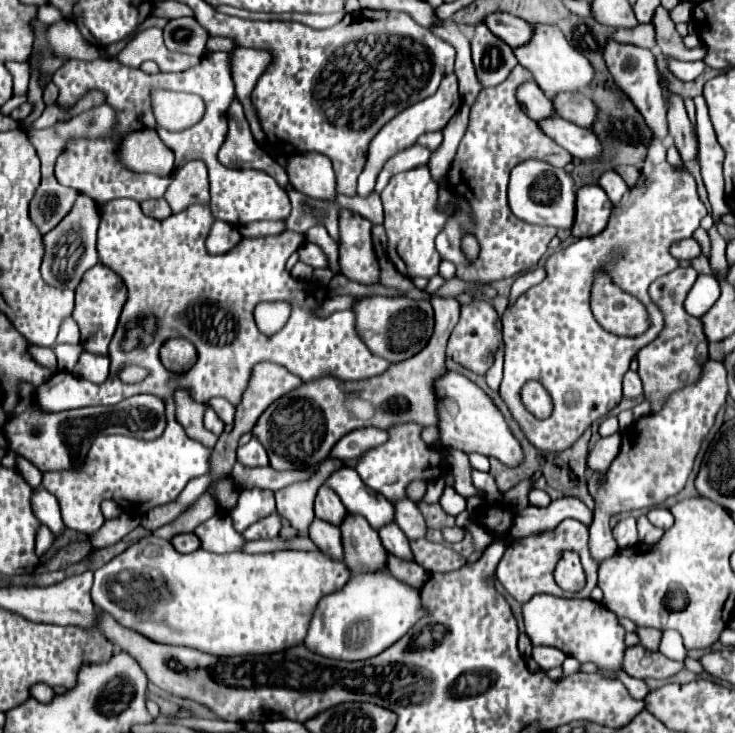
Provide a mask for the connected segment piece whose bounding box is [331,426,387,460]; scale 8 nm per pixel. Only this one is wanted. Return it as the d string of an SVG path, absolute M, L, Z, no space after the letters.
M375 426L369 428L359 428L355 432L349 432L347 436L343 436L335 448L331 450L331 456L341 458L341 460L353 460L357 456L361 456L367 448L379 446L387 440L387 432L379 430Z

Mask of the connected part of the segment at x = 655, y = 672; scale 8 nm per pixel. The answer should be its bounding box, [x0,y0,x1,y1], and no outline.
[621,646,685,680]

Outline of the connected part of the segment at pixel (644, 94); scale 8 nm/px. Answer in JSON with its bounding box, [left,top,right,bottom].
[499,40,707,452]

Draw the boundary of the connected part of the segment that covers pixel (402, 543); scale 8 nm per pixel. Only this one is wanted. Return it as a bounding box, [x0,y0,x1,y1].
[379,524,415,562]

